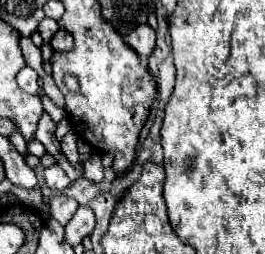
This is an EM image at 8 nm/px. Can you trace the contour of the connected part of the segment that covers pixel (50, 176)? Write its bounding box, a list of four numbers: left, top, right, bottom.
[44,165,70,191]

